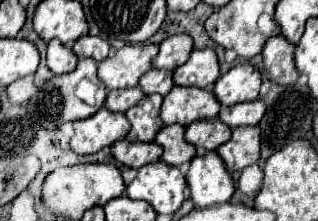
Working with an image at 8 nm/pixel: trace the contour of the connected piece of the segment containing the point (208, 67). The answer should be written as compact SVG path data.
M211 48L193 50L189 60L173 72L173 82L177 86L209 88L219 78L217 54Z

